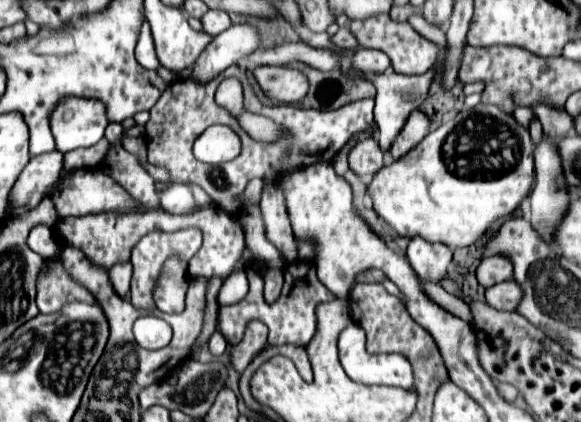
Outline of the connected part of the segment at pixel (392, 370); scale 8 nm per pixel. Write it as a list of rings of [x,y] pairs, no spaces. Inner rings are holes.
[[[354,322],[340,332],[340,364],[348,378],[358,384],[384,384],[404,390],[414,388],[414,376],[408,358],[402,354],[368,354],[364,348],[364,330]]]

